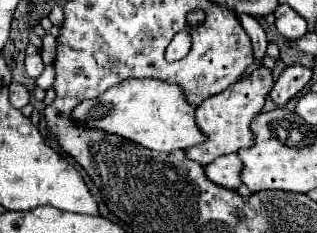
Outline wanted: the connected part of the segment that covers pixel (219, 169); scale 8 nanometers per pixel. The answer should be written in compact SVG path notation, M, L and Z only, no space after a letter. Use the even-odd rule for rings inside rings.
M227 154L227 156L221 156L217 160L213 160L207 168L205 168L205 174L207 178L213 182L213 184L219 184L227 190L237 190L241 180L239 180L239 174L241 174L241 160L237 154Z

